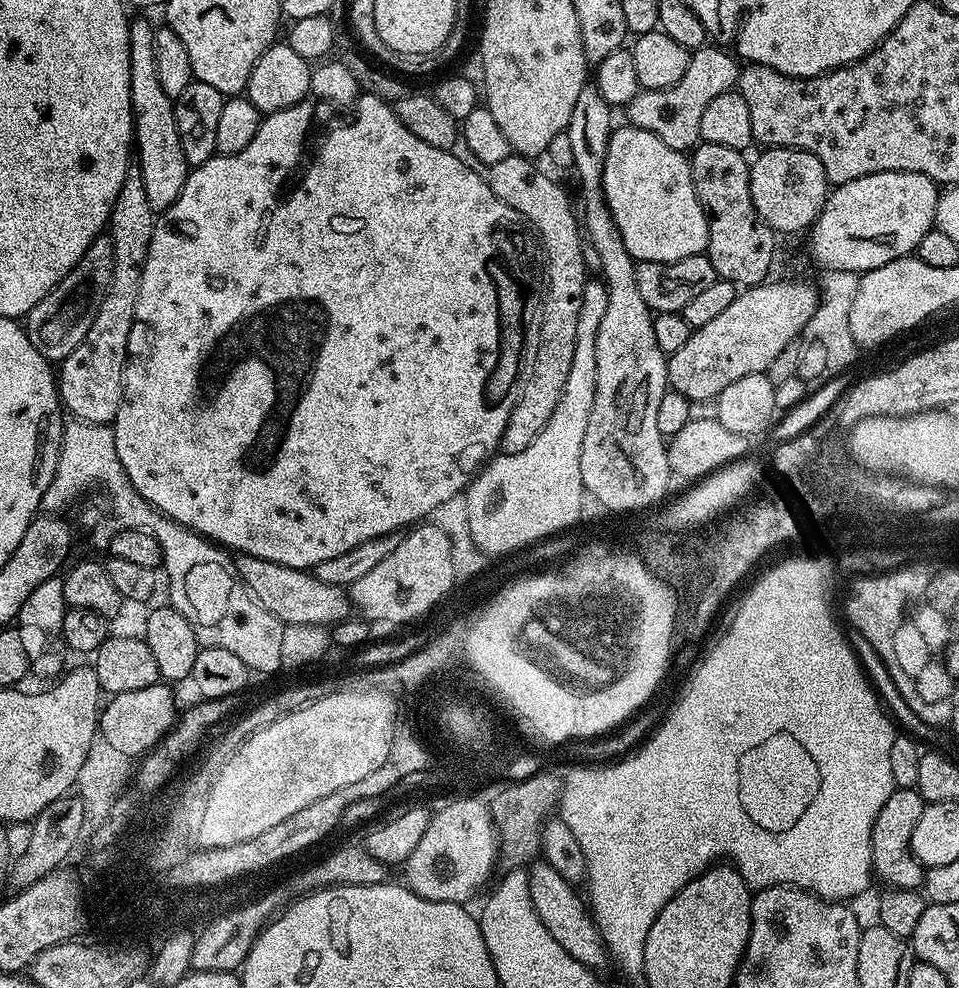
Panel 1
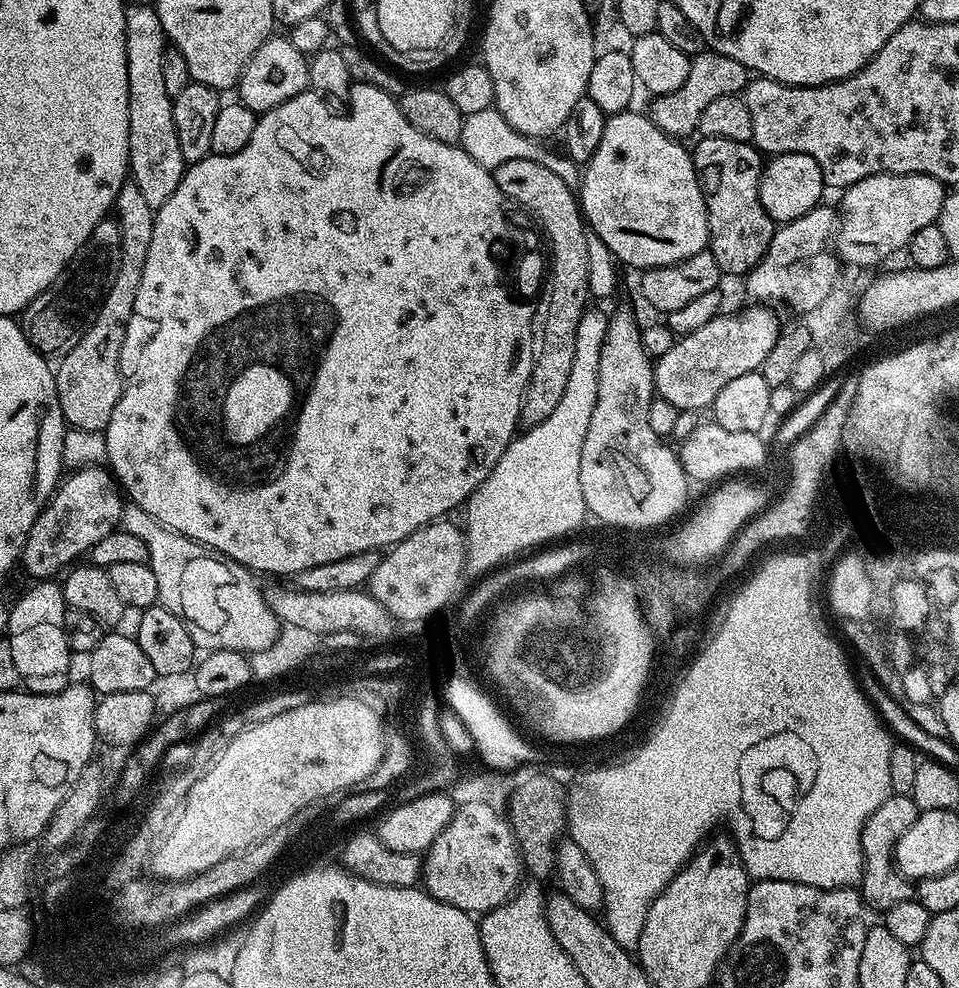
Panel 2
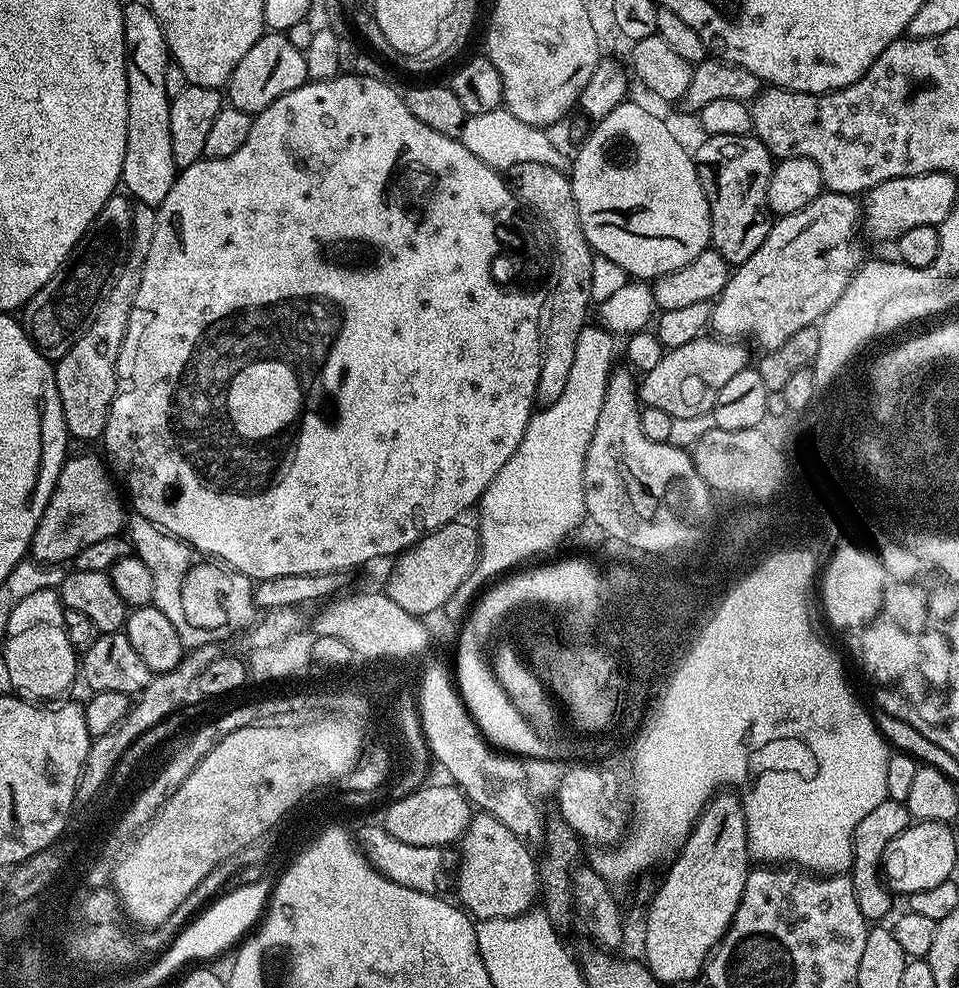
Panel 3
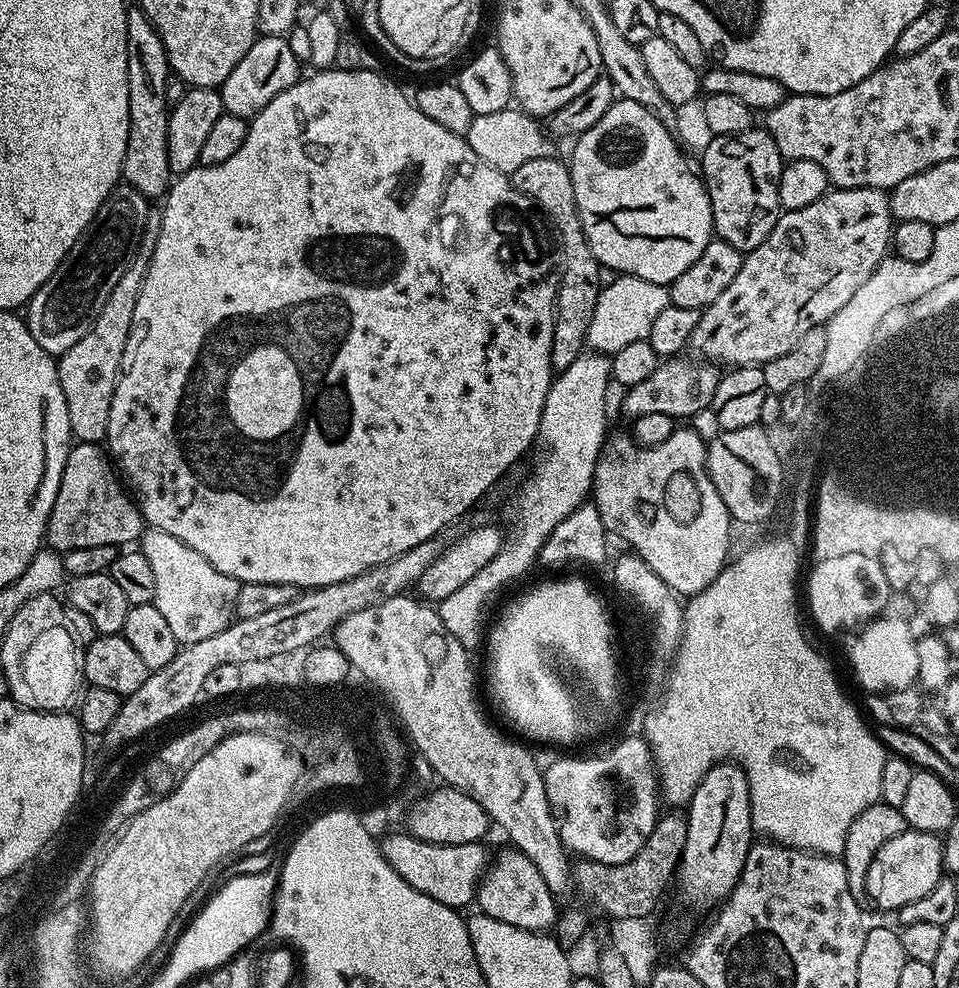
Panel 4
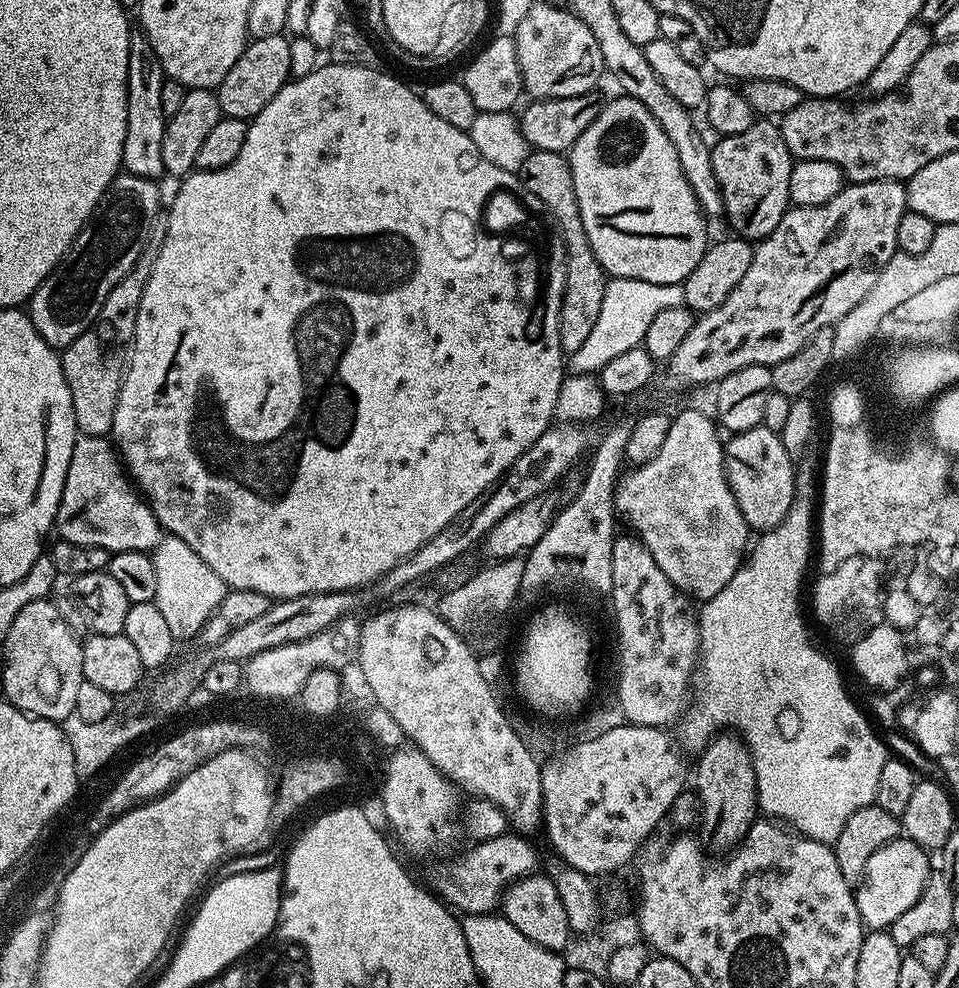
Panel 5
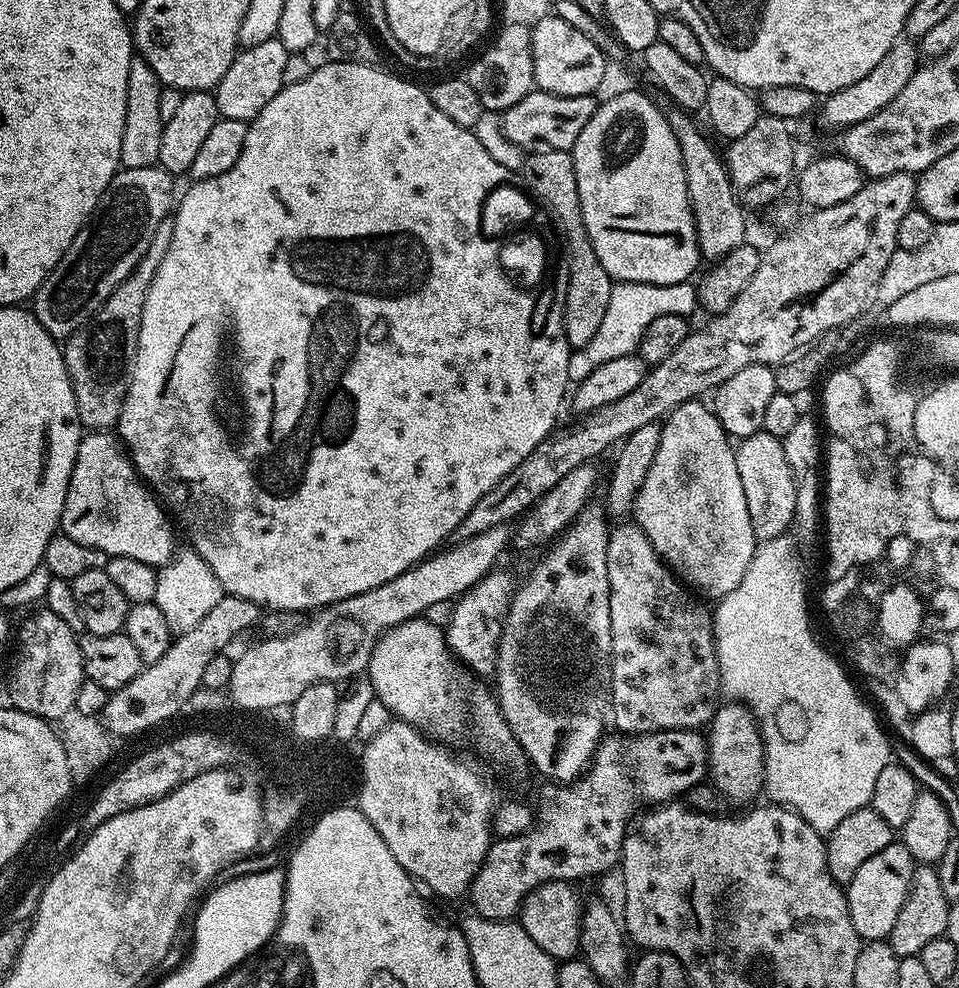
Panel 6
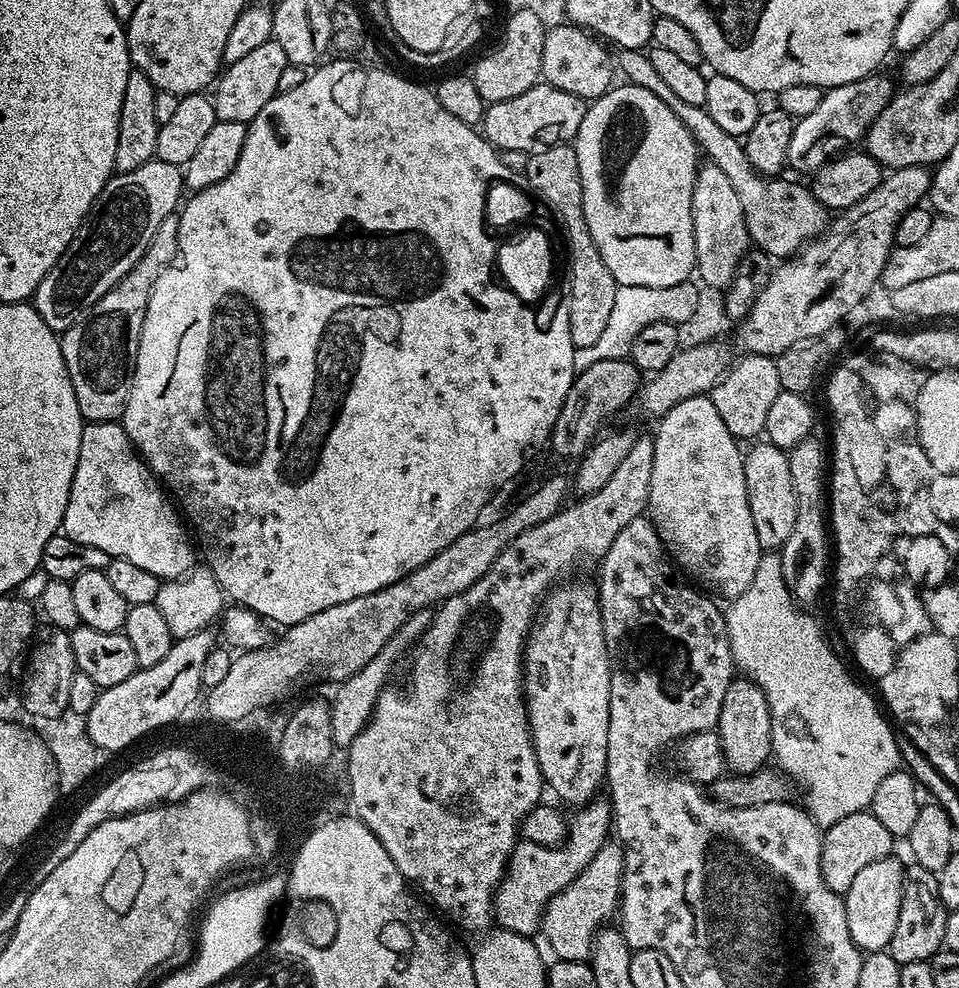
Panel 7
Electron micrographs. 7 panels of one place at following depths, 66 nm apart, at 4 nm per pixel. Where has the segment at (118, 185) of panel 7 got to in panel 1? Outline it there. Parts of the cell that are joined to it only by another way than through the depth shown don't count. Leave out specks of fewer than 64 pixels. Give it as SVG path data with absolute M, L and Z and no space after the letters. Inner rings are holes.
M101 234L90 242L86 254L38 306L28 311L26 331L34 350L45 356L49 362L62 362L74 350L78 350L78 342L86 338L94 318L98 318L98 306L102 306L102 298L106 298L106 290L110 286L110 278L114 274L114 242L111 235Z

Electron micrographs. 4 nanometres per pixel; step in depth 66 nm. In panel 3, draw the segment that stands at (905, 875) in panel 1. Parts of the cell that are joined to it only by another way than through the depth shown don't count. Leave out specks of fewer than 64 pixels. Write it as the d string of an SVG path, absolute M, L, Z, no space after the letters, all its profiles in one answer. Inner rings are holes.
M887 799L883 800L879 806L874 806L874 810L870 810L870 814L866 814L866 818L862 818L862 822L858 822L854 830L850 875L854 886L854 898L858 898L858 910L862 910L864 919L869 922L883 921L880 919L892 908L894 896L886 887L882 865L886 846L890 846L890 842L894 842L894 838L898 838L898 834L902 834L902 830L906 830L909 823L907 803L902 800Z

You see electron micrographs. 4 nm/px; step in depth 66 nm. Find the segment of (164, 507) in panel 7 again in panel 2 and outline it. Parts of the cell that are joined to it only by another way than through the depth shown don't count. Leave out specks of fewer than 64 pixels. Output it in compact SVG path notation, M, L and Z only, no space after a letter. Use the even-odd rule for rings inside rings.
M89 466L69 471L57 484L38 518L34 518L30 534L26 534L22 568L36 582L59 577L65 569L81 559L79 556L83 552L84 555L91 553L94 542L121 527L120 516L124 512L124 505L122 489L107 467Z

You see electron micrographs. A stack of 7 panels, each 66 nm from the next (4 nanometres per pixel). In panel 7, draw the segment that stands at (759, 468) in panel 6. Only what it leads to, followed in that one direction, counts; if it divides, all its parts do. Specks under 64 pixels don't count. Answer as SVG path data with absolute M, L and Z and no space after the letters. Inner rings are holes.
M756 442L750 454L744 457L744 473L750 514L754 518L754 530L758 530L761 549L779 550L784 547L786 538L790 538L790 530L794 530L794 518L798 518L788 452L769 442Z

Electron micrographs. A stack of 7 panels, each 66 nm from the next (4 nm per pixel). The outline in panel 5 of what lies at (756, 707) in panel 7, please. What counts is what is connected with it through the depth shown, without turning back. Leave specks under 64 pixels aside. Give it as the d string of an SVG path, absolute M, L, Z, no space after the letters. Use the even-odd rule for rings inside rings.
M720 734L709 740L708 747L699 753L697 760L700 761L694 764L694 788L699 793L702 809L698 828L704 831L706 844L708 839L707 847L712 847L713 853L724 854L743 840L750 826L758 819L752 755L739 735Z

